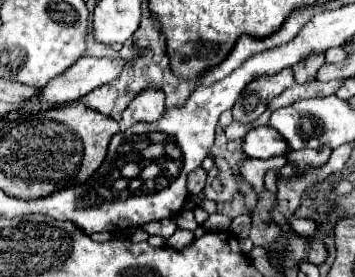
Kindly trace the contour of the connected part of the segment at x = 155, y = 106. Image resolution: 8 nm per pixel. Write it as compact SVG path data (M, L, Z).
M157 87L139 93L129 107L123 111L123 125L131 127L135 123L159 121L165 113L165 95Z

